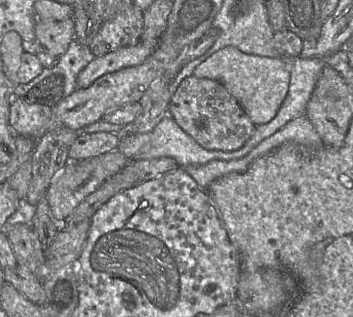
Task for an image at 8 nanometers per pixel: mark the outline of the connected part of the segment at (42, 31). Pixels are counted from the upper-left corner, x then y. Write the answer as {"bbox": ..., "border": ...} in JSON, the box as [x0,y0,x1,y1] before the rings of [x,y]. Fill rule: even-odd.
{"bbox":[35,17,76,56],"border":[[[72,17],[62,21],[36,19],[35,35],[39,43],[53,56],[62,56],[69,44],[76,38],[75,23]]]}

